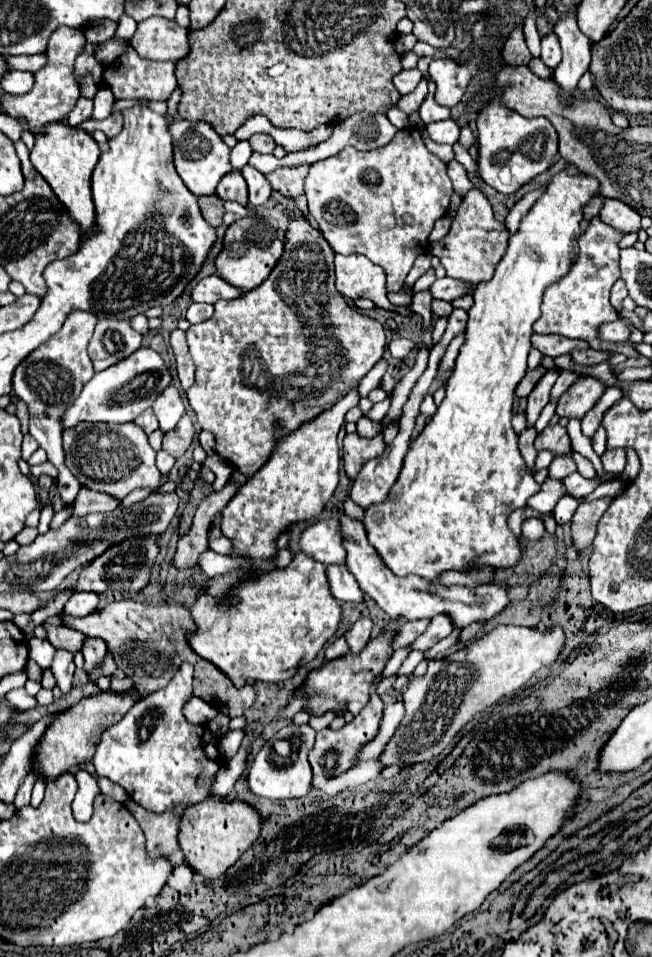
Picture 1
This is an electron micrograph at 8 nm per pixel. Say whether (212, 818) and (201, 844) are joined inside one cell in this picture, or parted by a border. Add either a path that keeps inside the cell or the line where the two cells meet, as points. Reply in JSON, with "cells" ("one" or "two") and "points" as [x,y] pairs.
{"cells":"one","points":[[209,831]]}

